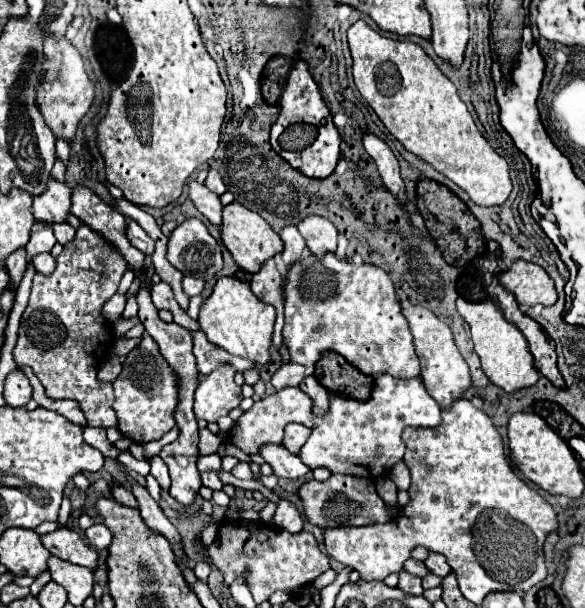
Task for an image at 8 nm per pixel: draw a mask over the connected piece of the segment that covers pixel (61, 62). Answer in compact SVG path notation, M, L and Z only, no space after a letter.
M47 38L45 40L45 56L47 56L45 74L43 74L39 92L37 92L37 102L39 102L41 114L47 122L47 126L53 130L53 134L61 136L69 142L75 136L75 128L77 128L79 120L85 116L85 112L89 110L89 106L93 102L95 88L83 68L81 54L65 38L59 42L51 42Z

